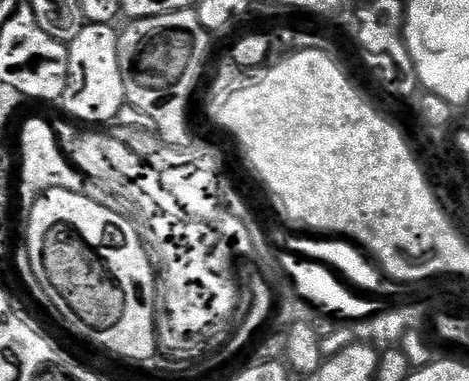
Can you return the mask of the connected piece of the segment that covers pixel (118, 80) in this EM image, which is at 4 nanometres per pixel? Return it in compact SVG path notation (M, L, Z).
M86 23L79 37L68 43L67 89L60 97L59 106L70 115L66 115L70 120L85 125L112 124L119 109L126 105L123 73L119 69L118 34L112 23Z

